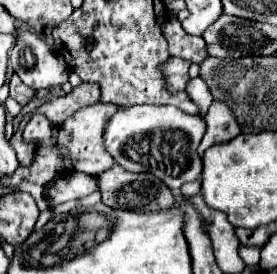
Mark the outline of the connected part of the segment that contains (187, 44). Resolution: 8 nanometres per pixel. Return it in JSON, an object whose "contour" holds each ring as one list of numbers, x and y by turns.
{"contour":[[176,17,168,19,168,23,164,25,164,37,170,45,170,55,174,57,184,57,198,65,208,57,206,43,202,41,202,37,190,37,188,33,184,33]]}

